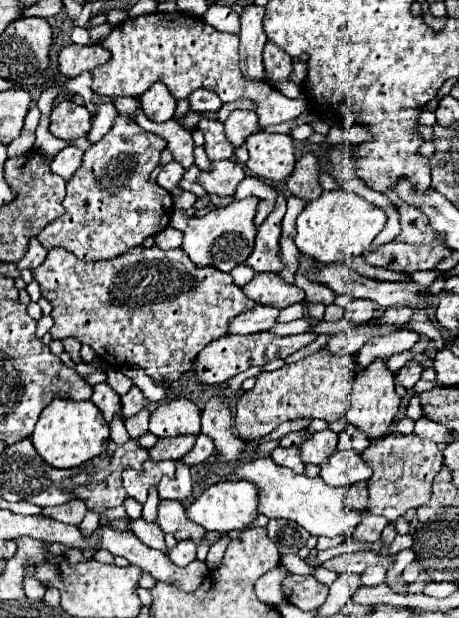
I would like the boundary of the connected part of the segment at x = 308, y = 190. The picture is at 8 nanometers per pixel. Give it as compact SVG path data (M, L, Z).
M305 152L301 160L297 160L293 174L287 180L287 188L291 194L301 196L311 202L321 196L323 188L319 184L319 158L313 152Z

